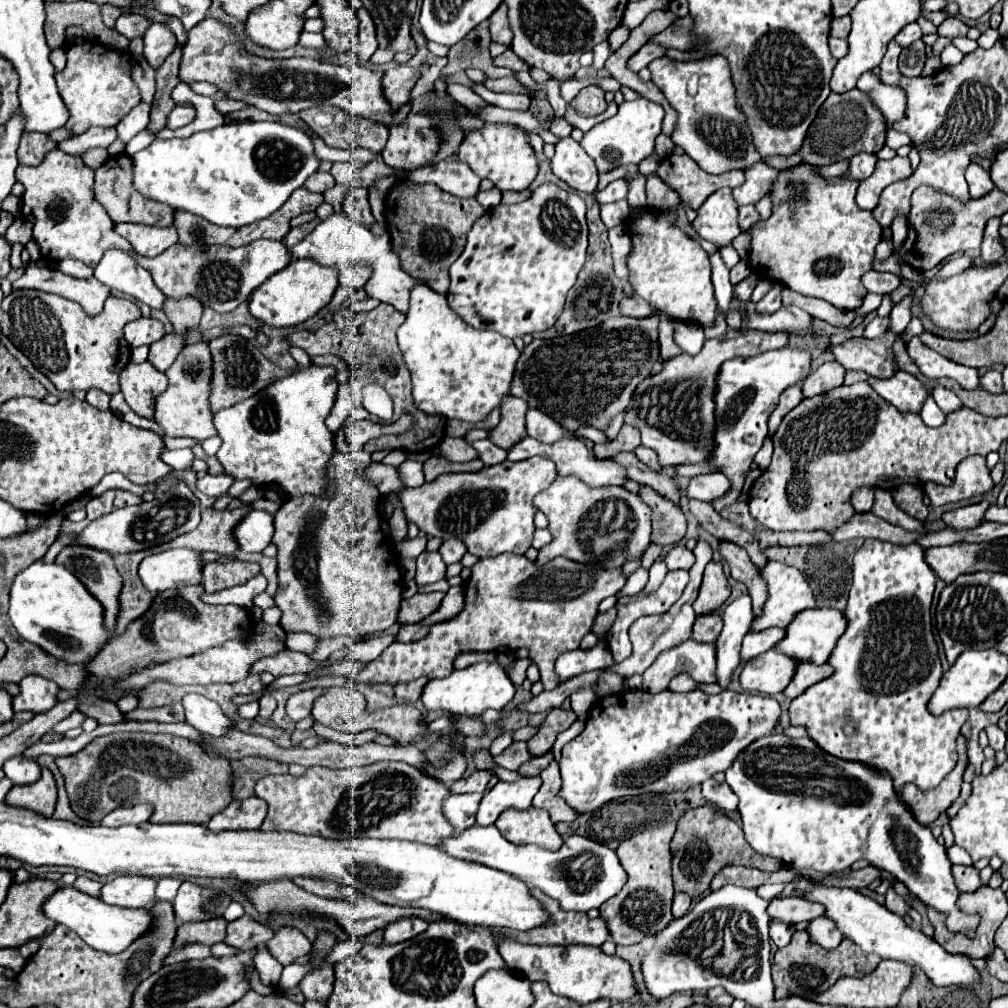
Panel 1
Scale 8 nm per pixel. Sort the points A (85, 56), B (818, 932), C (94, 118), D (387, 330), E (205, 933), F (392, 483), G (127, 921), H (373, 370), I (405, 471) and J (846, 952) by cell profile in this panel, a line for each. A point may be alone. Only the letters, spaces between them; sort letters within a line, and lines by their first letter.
A C
B
D H
E
F
G
I
J

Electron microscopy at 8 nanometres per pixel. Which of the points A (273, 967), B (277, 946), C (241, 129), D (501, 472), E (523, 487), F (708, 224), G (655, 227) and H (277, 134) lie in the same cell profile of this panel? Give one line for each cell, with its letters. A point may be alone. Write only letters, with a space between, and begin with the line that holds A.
A
B
C H
D E
F
G

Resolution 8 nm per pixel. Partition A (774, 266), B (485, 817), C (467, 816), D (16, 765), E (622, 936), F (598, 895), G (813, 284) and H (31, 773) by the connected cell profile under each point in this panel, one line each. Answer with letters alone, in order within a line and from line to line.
A G
B
C
D H
E
F

